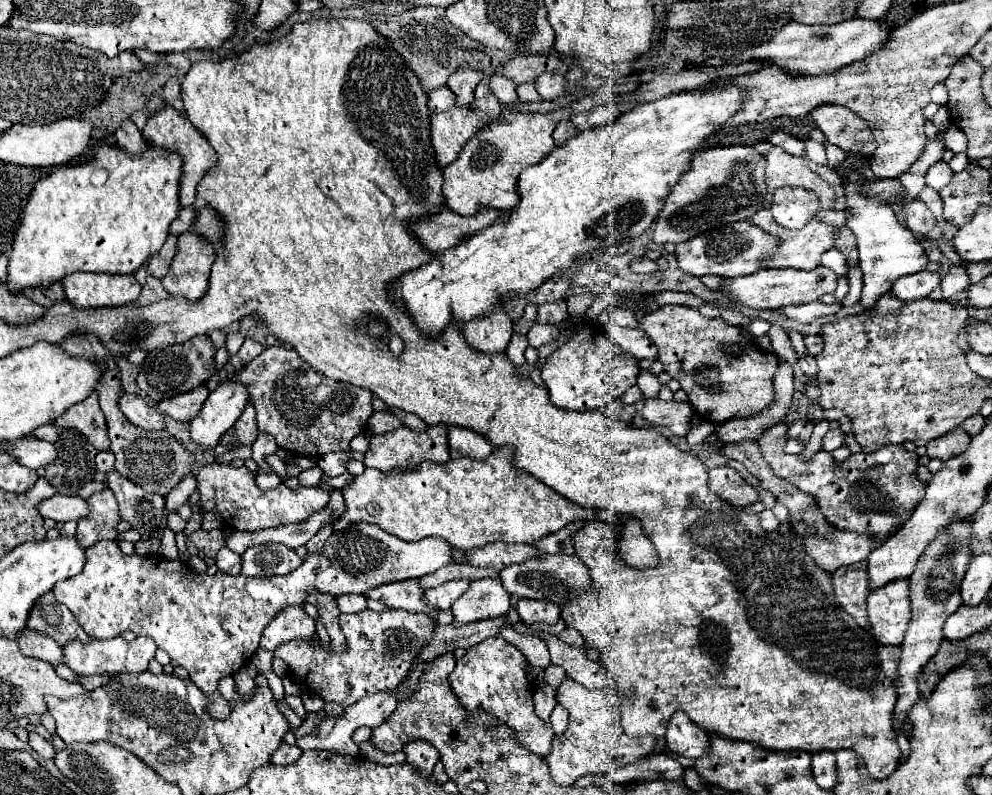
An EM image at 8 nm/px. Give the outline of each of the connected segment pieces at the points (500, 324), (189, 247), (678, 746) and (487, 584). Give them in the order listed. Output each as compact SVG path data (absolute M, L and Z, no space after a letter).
M498 307L498 311L466 323L462 335L480 353L504 353L512 337L512 319L504 307Z
M190 231L182 233L170 271L162 279L166 291L172 297L184 297L188 301L202 299L208 289L214 259L214 249L202 235L194 235Z
M678 711L678 715L672 715L672 719L668 723L666 747L668 747L668 751L672 751L676 755L682 755L688 759L698 759L698 757L708 755L710 737L700 727L694 727L694 723L690 723L690 719L686 719L686 715L682 715L682 711Z
M486 577L478 581L470 581L470 587L452 603L452 613L454 613L454 623L464 625L480 619L496 619L502 617L510 611L510 593L502 587L500 577Z

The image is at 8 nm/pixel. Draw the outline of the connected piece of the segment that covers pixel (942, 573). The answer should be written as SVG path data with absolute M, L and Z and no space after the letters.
M954 523L954 527L950 527L950 531L942 531L942 535L938 535L938 539L932 543L932 547L926 549L926 555L922 555L914 575L908 581L912 617L910 617L910 627L908 627L904 643L902 643L898 675L894 679L898 701L896 701L896 709L892 715L892 729L902 731L906 737L910 737L910 733L912 733L912 721L908 719L908 711L920 697L918 677L920 677L924 665L938 653L938 647L942 641L942 623L952 613L956 613L958 607L962 605L960 581L962 581L966 567L970 563L970 557L972 557L970 549L968 549L970 531L972 531L972 523Z

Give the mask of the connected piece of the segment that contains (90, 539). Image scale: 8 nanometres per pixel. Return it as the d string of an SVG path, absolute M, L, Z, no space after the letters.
M110 489L98 491L92 497L88 497L90 503L90 517L78 521L76 537L78 545L82 549L88 549L90 545L102 541L102 539L116 539L118 531L118 503Z

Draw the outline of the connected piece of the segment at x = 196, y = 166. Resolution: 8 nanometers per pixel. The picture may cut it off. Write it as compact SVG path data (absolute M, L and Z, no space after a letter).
M170 105L162 107L154 117L148 119L144 131L142 131L144 139L148 145L152 147L160 147L160 149L168 149L174 151L182 157L182 177L180 177L180 205L188 207L196 201L196 185L200 183L200 179L212 171L212 167L216 165L216 153L214 149L208 145L208 141L202 137L202 133L188 121L182 119L178 115L178 111L170 109Z

